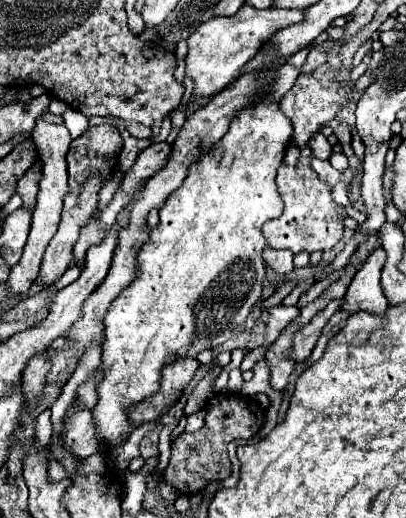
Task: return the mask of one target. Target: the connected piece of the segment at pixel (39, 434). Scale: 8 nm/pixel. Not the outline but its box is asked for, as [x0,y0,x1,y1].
[36,409,52,447]

